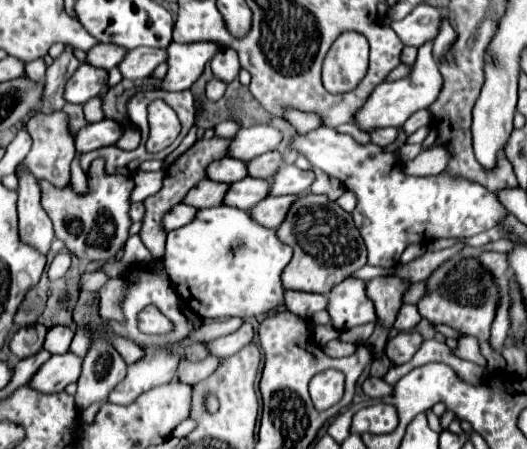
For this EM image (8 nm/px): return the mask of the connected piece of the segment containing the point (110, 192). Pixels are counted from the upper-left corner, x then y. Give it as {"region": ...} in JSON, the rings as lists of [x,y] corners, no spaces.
{"region":[[[97,158],[91,164],[93,176],[89,176],[89,184],[93,184],[93,192],[89,196],[77,196],[71,188],[59,190],[53,188],[49,182],[41,184],[41,206],[49,214],[53,222],[55,236],[65,242],[67,250],[77,256],[79,260],[99,262],[99,260],[113,260],[119,250],[123,248],[125,240],[129,238],[129,194],[133,190],[133,180],[123,176],[105,176],[103,158]]]}

